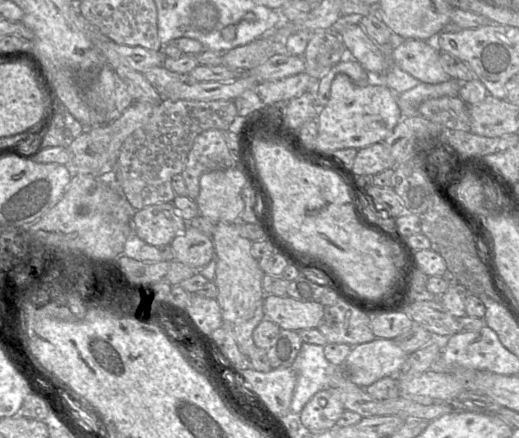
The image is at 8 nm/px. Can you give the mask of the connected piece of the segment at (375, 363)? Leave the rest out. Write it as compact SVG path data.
M375 338L352 346L345 371L349 380L366 388L383 377L397 375L407 356L394 339Z

